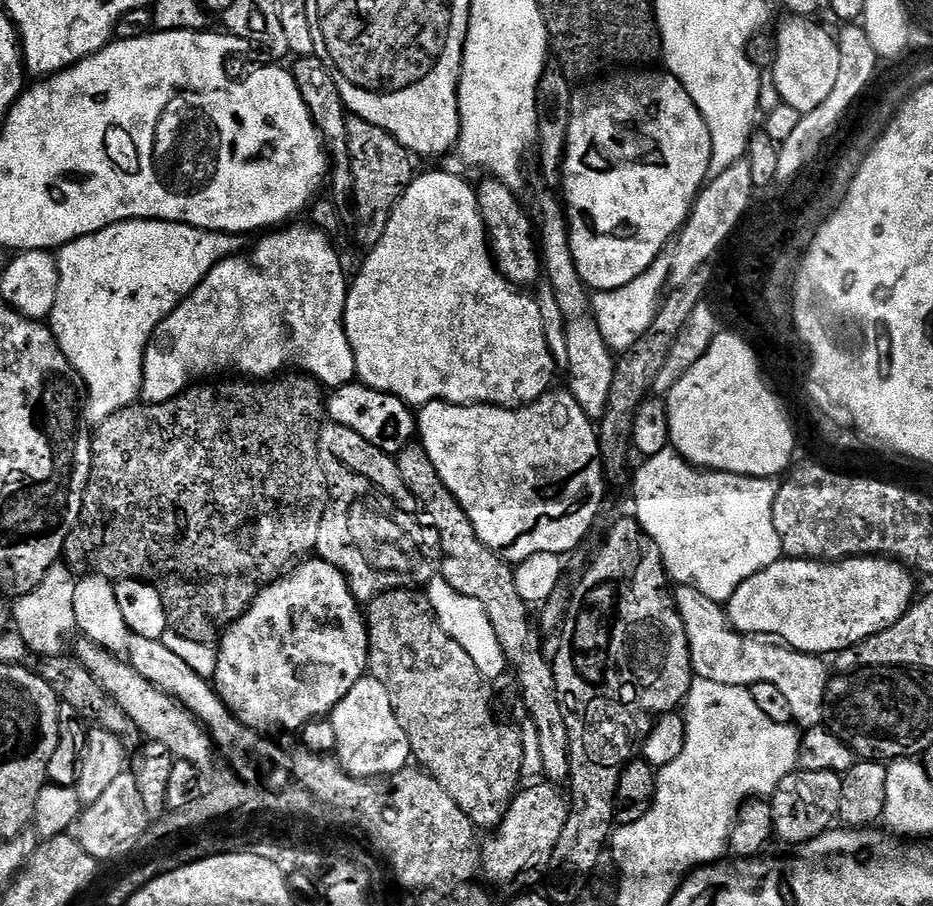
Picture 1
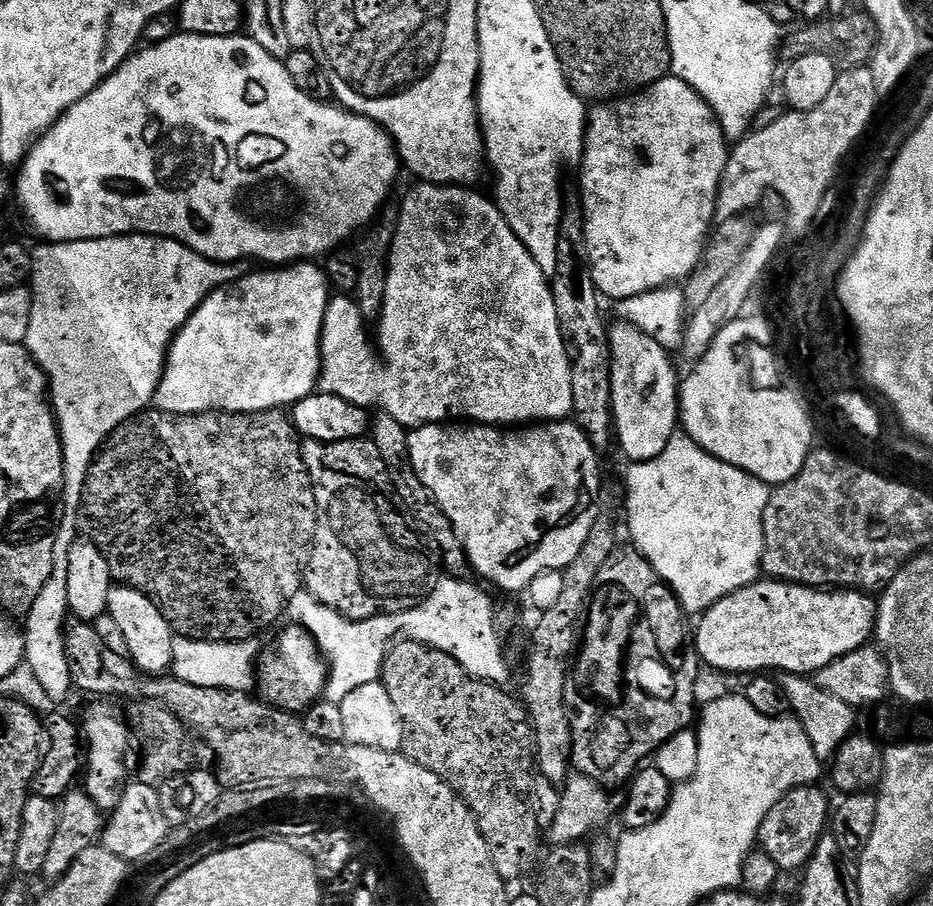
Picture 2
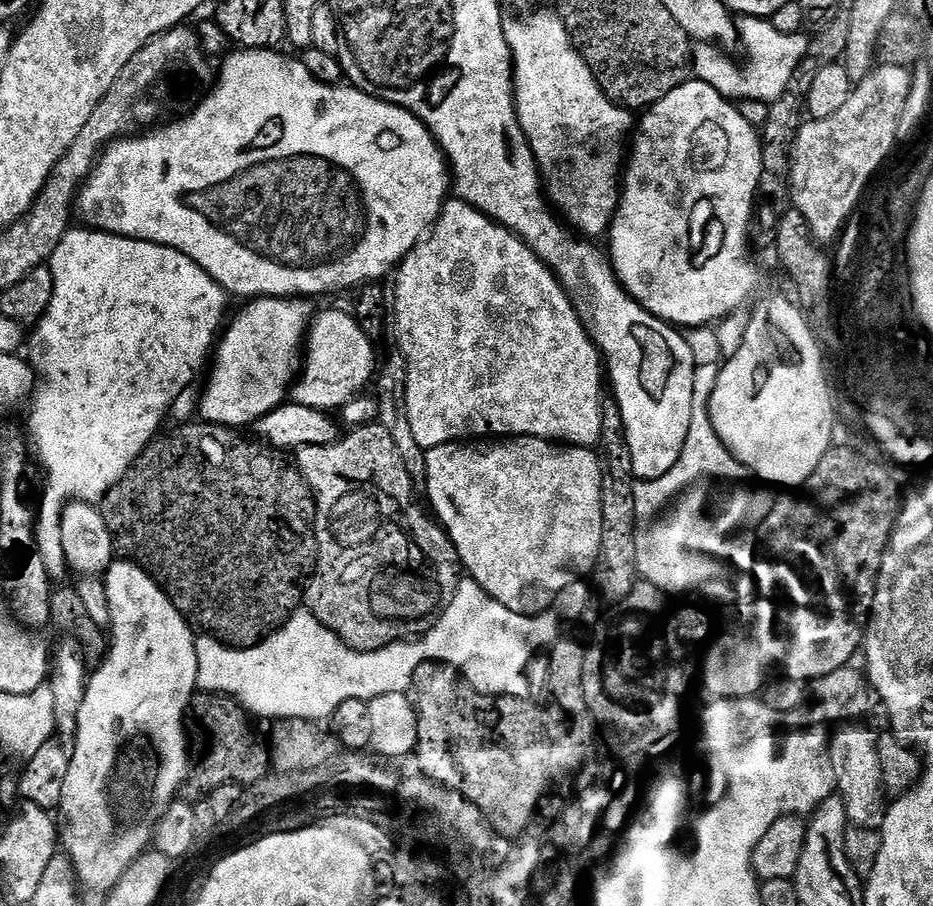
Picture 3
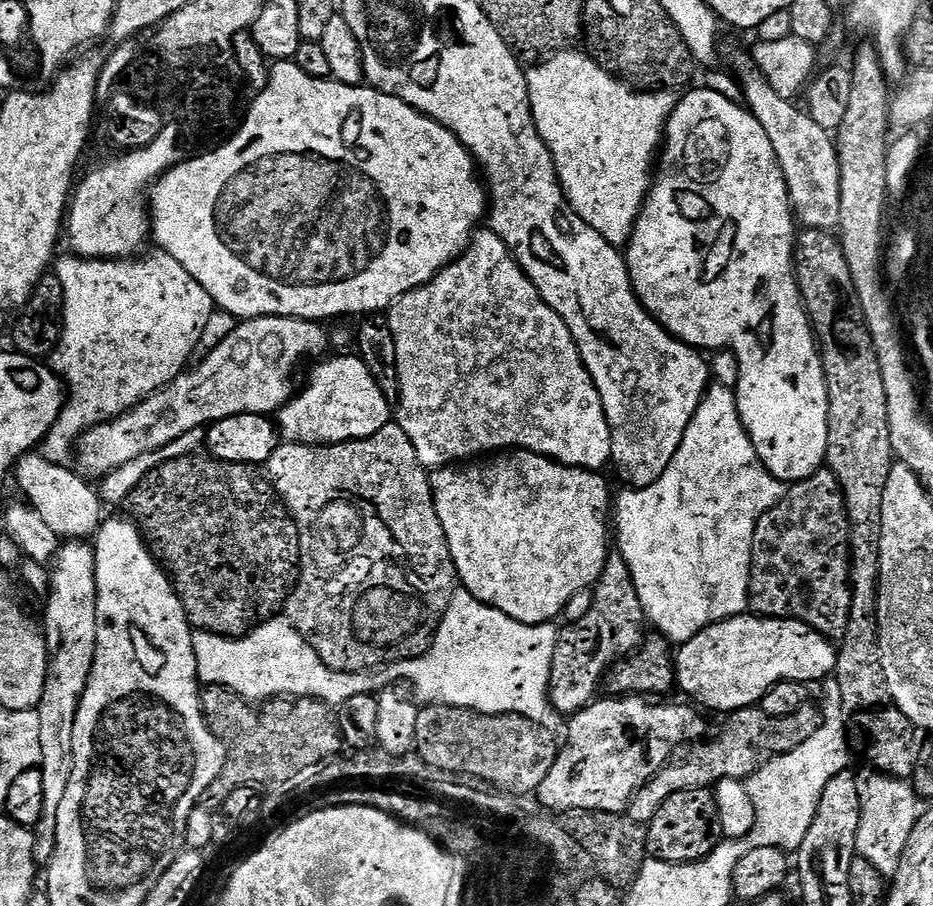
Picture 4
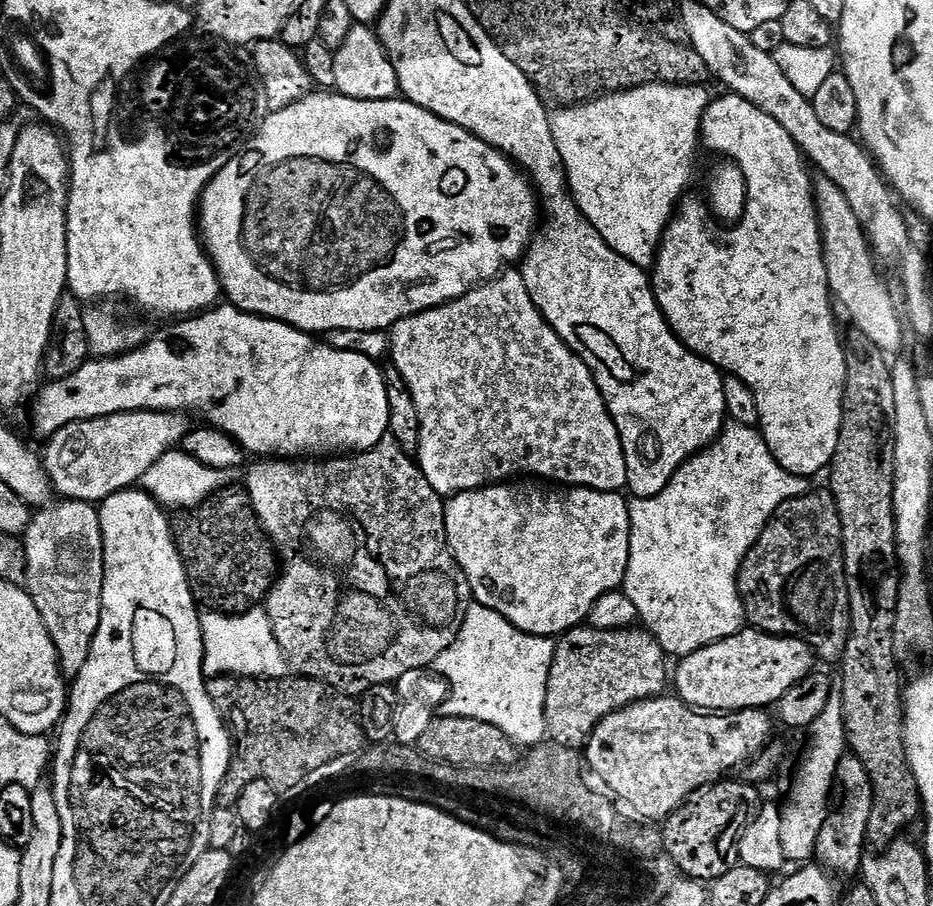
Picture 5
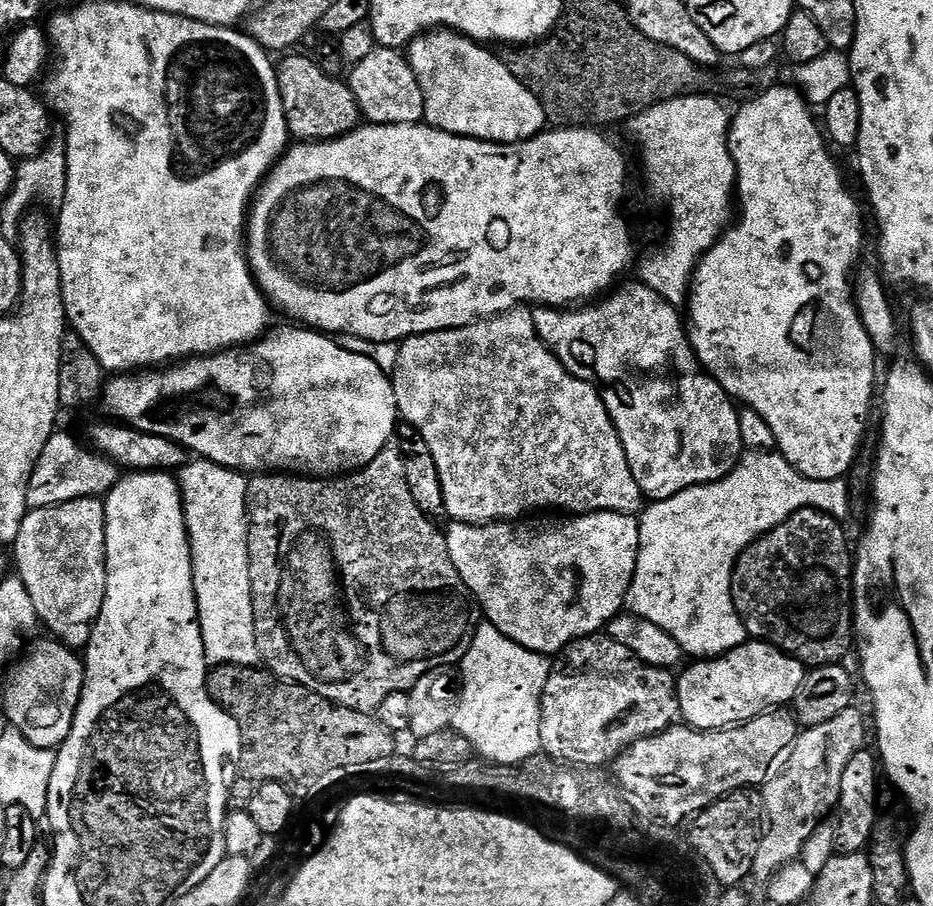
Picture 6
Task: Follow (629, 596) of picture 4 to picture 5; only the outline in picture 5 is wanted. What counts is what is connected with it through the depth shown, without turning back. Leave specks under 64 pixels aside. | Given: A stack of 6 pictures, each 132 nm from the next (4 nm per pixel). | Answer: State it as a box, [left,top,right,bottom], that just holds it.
[546,626,670,749]

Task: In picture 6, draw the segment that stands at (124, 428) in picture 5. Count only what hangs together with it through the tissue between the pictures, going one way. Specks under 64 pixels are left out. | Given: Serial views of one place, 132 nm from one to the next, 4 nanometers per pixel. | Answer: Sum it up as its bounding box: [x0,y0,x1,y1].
[28,430,121,509]

